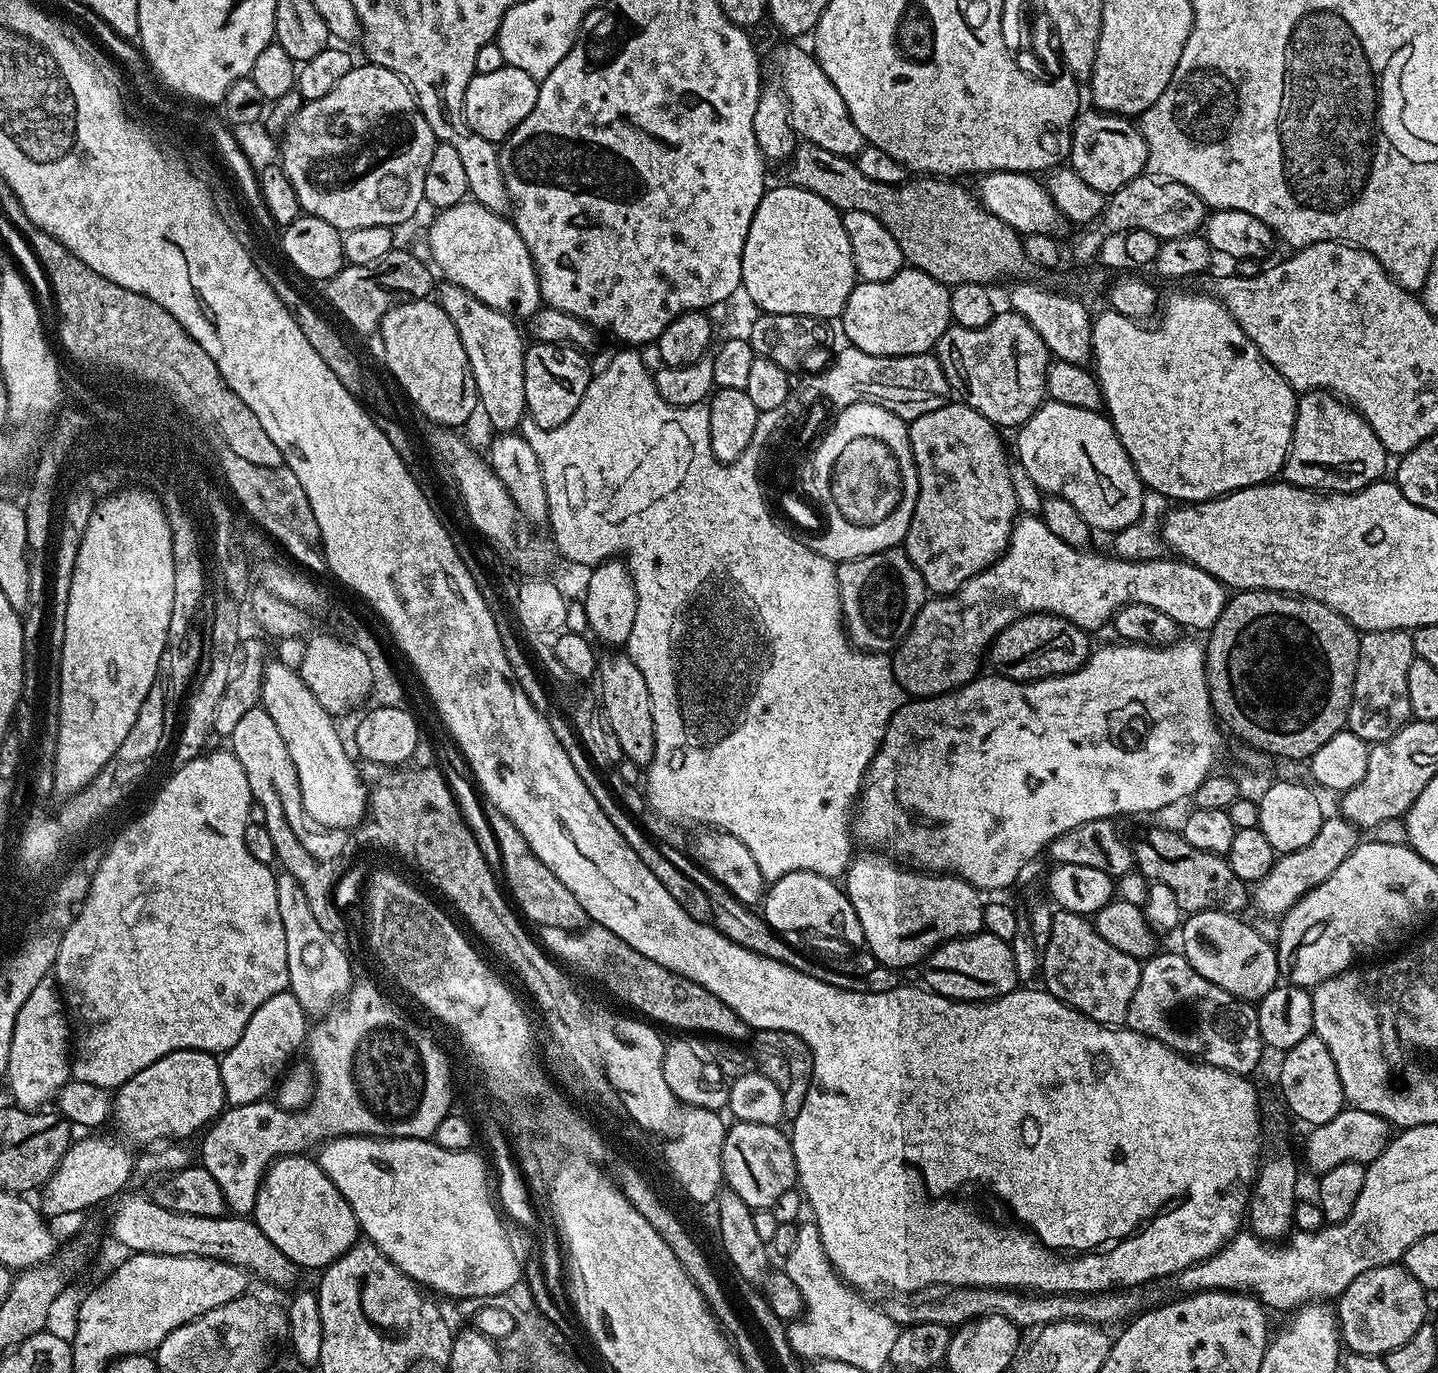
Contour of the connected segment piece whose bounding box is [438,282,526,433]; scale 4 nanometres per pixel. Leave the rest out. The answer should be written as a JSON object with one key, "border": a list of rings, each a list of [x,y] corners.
{"border":[[[447,282],[441,285],[438,288],[438,302],[442,310],[450,314],[450,322],[454,322],[458,338],[462,338],[462,346],[466,350],[468,365],[476,383],[476,395],[482,416],[484,412],[485,418],[496,427],[497,433],[517,431],[521,420],[526,416],[526,340],[522,332],[520,337],[520,332],[516,329],[517,321],[504,312],[486,306],[486,302],[478,302],[478,298],[474,298],[470,290],[462,290],[462,286]]]}

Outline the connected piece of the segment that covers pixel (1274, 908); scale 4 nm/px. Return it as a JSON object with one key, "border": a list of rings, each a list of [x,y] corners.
{"border":[[[1339,814],[1329,815],[1322,822],[1318,835],[1308,845],[1302,846],[1302,850],[1283,853],[1272,863],[1270,874],[1255,881],[1254,891],[1250,896],[1254,908],[1256,904],[1257,910],[1264,916],[1283,917],[1284,913],[1289,912],[1307,892],[1314,890],[1314,886],[1326,882],[1326,878],[1330,878],[1330,874],[1334,874],[1334,870],[1338,870],[1338,866],[1346,862],[1346,858],[1357,846],[1356,835],[1356,825]]]}

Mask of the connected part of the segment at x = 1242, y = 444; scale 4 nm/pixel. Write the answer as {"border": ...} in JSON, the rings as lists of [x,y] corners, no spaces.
{"border":[[[1176,292],[1167,300],[1168,297],[1163,301],[1158,319],[1151,326],[1145,326],[1111,310],[1105,310],[1100,317],[1097,315],[1092,322],[1094,371],[1104,398],[1103,411],[1112,421],[1114,430],[1134,470],[1140,475],[1145,489],[1167,496],[1172,502],[1199,502],[1219,500],[1221,496],[1228,496],[1231,492],[1275,481],[1284,471],[1284,464],[1288,460],[1288,451],[1292,445],[1292,431],[1296,425],[1297,393],[1293,392],[1286,378],[1282,378],[1282,374],[1278,374],[1278,370],[1274,370],[1274,366],[1266,362],[1259,346],[1250,342],[1250,338],[1246,338],[1242,326],[1234,322],[1228,308],[1222,306],[1215,296]]]}

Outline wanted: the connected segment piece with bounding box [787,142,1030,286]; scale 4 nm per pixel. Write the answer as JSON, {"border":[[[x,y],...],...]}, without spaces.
{"border":[[[807,142],[797,143],[787,168],[787,179],[791,183],[818,194],[818,198],[826,198],[826,202],[840,209],[841,213],[865,212],[878,218],[878,222],[882,222],[882,226],[886,226],[886,230],[894,234],[894,242],[902,246],[905,261],[919,272],[930,274],[930,278],[934,278],[939,284],[955,286],[974,282],[992,286],[995,285],[995,280],[1004,280],[1007,276],[1023,277],[1023,272],[1030,268],[1021,233],[1006,226],[1002,218],[994,218],[994,214],[987,212],[980,205],[979,199],[973,193],[971,196],[960,182],[953,182],[948,178],[908,178],[903,184],[874,182],[866,178],[866,174],[862,174],[855,159],[830,154],[830,150],[822,150],[817,144]]]}

